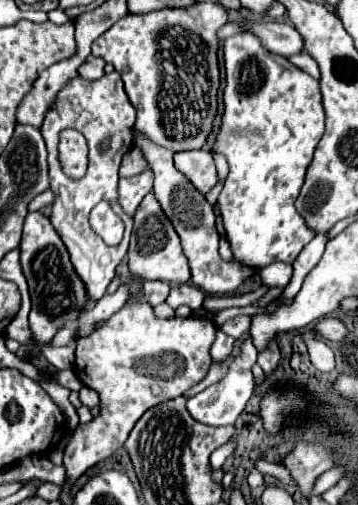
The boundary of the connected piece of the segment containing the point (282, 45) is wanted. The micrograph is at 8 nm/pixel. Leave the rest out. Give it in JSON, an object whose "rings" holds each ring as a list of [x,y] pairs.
{"rings":[[[263,20],[263,22],[237,22],[243,32],[249,32],[261,40],[261,44],[281,56],[291,56],[299,54],[303,50],[303,38],[299,32],[285,24],[285,22],[275,22],[275,20]]]}

